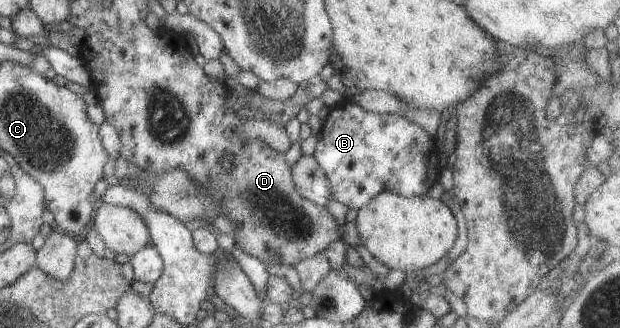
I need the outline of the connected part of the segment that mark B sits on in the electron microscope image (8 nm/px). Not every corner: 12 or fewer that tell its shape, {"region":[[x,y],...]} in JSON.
{"region":[[329,107],[312,156],[357,211],[427,195],[436,139],[405,116]]}

